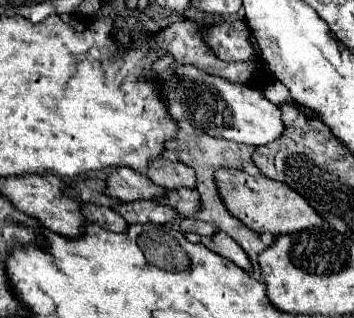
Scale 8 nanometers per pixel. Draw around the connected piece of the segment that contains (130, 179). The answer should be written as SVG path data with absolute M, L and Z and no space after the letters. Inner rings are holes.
M116 168L108 176L108 188L104 190L110 198L120 202L156 200L164 196L164 188L156 186L148 176L134 172L132 168Z

